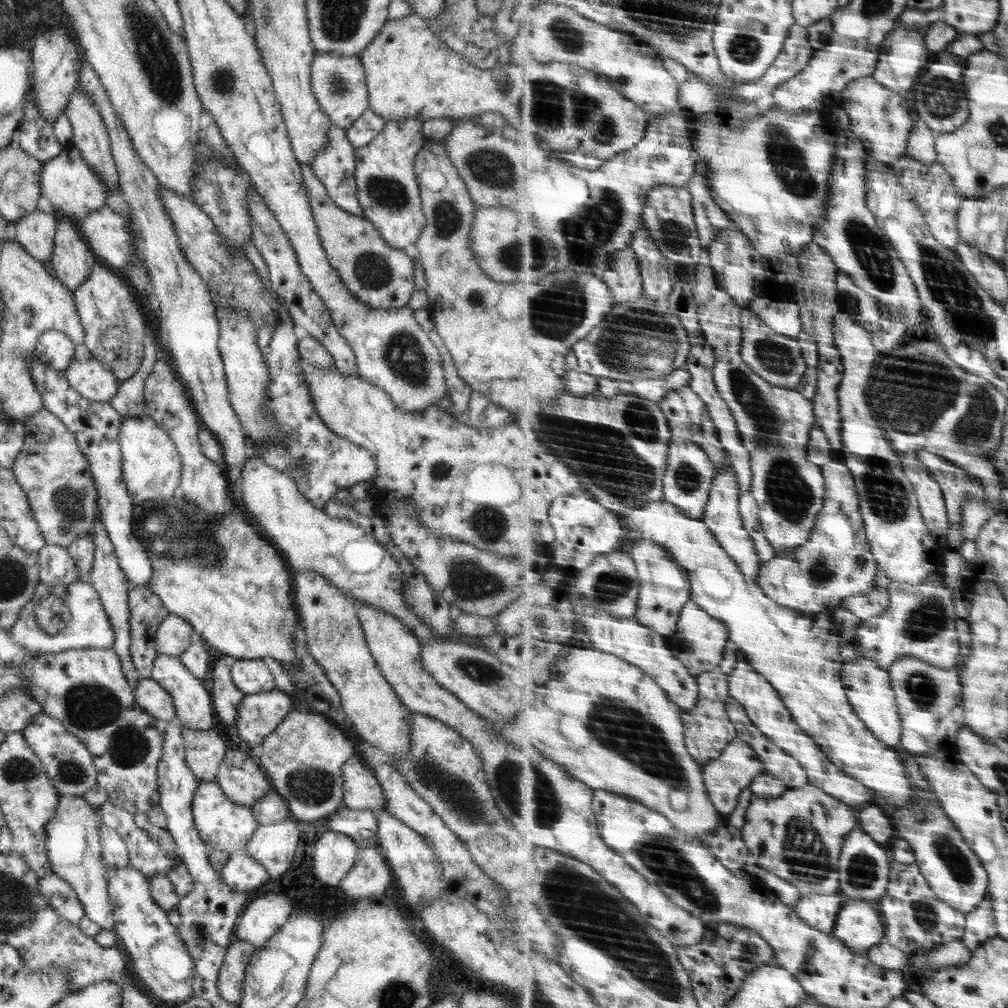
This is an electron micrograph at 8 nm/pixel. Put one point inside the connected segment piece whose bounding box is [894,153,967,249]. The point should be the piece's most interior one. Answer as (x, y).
(933, 186)

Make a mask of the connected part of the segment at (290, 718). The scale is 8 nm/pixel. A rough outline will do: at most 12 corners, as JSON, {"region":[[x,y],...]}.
{"region":[[291,710],[249,755],[291,817],[343,802],[357,754],[319,713]]}

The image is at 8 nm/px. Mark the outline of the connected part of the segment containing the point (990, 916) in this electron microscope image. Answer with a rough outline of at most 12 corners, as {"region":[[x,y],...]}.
{"region":[[991,891],[976,912],[967,915],[964,940],[972,950],[998,936]]}

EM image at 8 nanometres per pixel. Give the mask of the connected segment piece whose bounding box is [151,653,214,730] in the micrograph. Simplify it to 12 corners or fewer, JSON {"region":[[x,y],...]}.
{"region":[[157,653],[154,679],[168,694],[182,728],[210,730],[208,684],[178,656]]}

